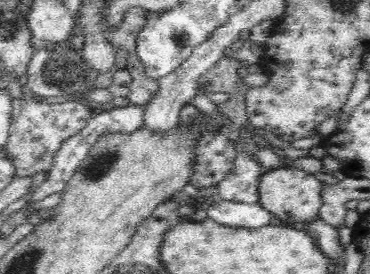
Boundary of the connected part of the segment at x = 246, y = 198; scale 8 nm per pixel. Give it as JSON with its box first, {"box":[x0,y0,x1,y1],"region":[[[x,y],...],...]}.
{"box":[217,150,270,204],"region":[[[238,150],[233,161],[233,171],[217,185],[217,196],[238,204],[259,203],[259,183],[270,168],[263,167],[254,156]]]}

